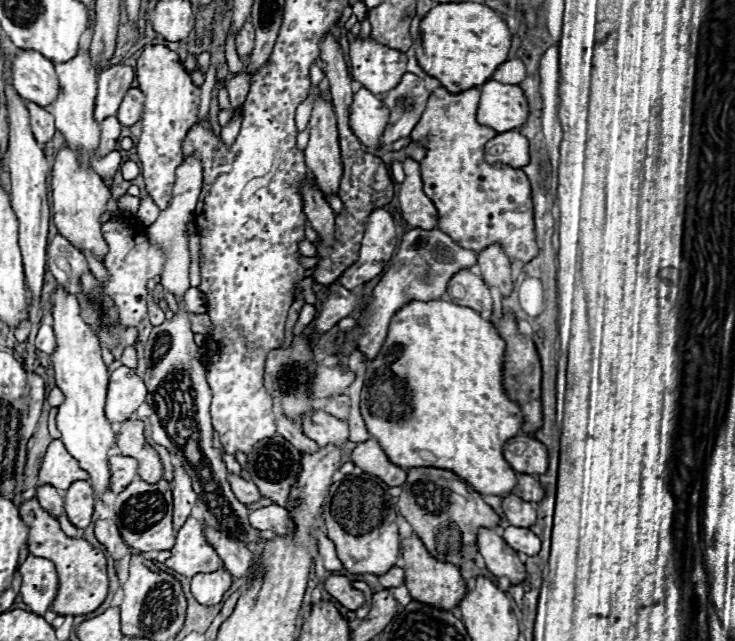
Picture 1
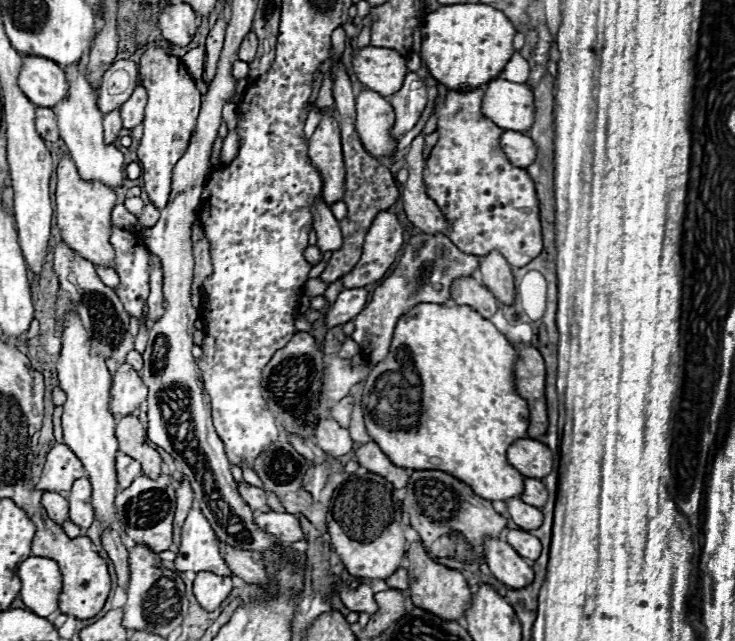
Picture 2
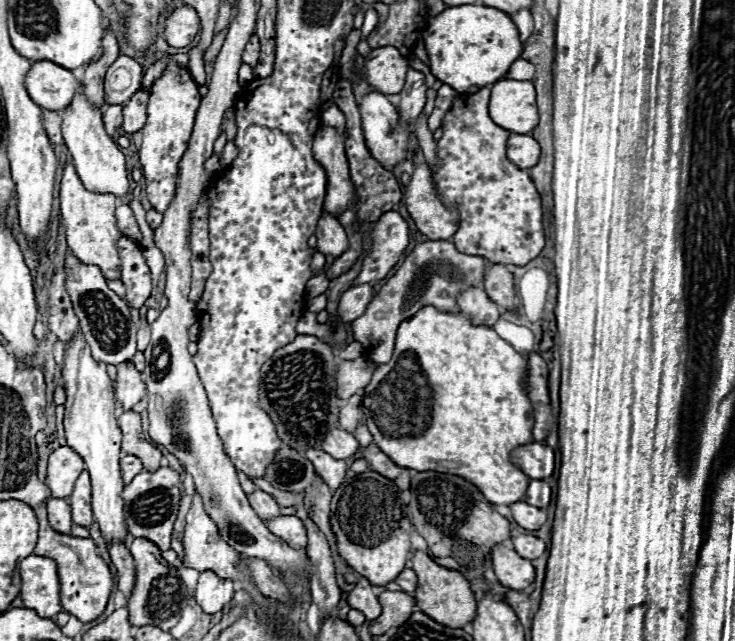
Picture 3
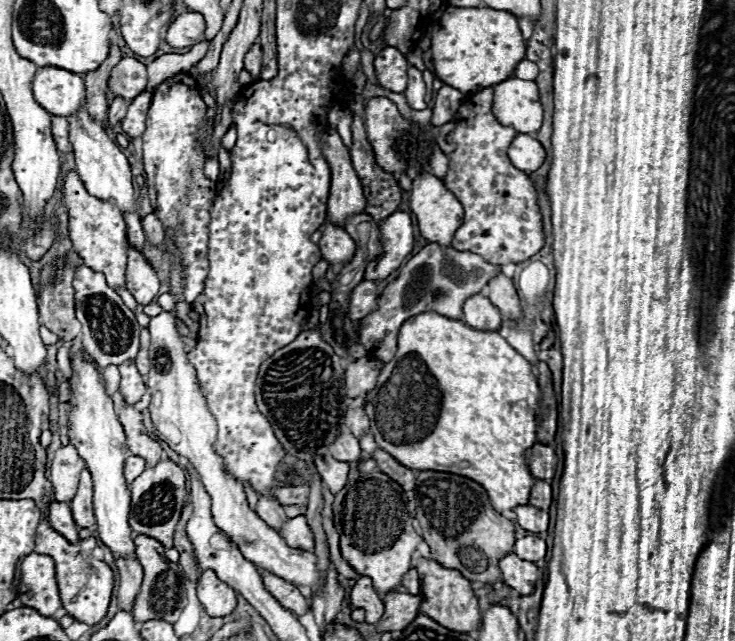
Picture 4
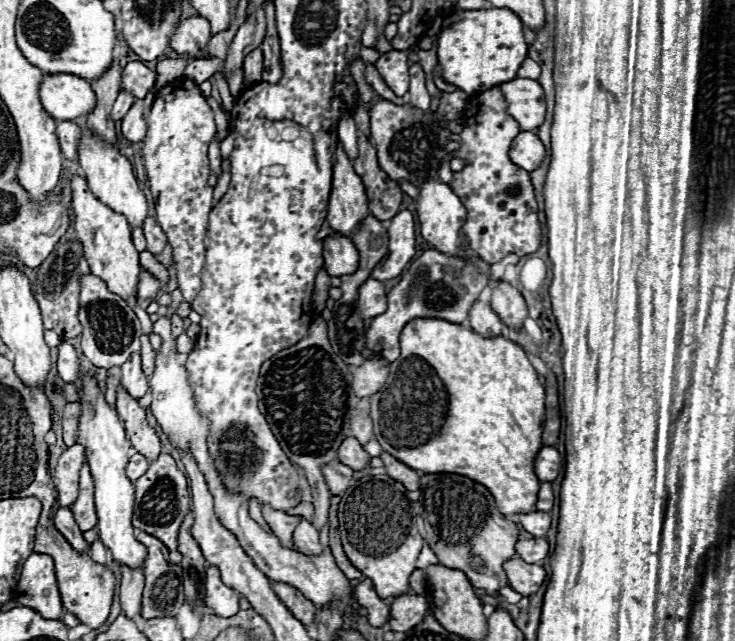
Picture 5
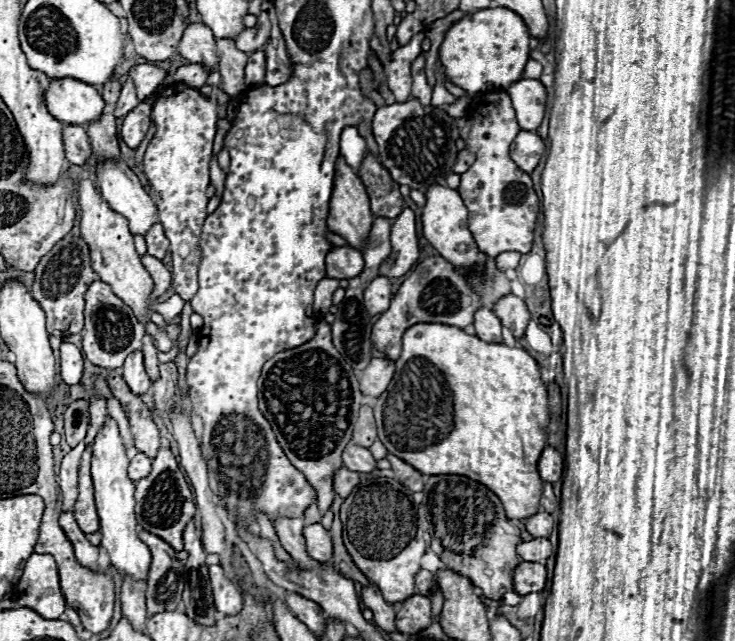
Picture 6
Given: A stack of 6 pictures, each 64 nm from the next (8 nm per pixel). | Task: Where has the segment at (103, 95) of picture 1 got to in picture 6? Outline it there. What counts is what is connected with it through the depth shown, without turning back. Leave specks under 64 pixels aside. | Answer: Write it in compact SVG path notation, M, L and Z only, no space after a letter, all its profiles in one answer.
M140 64L140 66L134 66L134 68L130 70L130 78L134 80L138 98L140 98L140 100L146 100L146 98L152 96L152 94L156 92L156 88L164 82L166 70L154 66L154 64Z

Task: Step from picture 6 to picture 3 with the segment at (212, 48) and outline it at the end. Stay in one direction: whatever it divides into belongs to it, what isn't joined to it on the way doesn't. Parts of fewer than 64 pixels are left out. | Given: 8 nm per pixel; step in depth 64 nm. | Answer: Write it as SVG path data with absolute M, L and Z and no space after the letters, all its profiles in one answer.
M182 6L166 18L164 38L174 48L190 46L190 42L196 38L198 32L200 32L200 18L196 10L192 10L190 6Z

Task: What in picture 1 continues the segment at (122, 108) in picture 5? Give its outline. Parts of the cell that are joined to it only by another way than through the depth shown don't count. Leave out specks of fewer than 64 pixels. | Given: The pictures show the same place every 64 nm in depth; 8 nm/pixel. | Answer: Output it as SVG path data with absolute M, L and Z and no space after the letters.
M116 114L108 116L108 118L104 118L100 122L100 130L102 130L102 134L100 134L100 146L98 146L98 154L100 156L104 156L104 154L108 154L110 150L116 148L116 142L120 138L120 128L122 126L120 126Z

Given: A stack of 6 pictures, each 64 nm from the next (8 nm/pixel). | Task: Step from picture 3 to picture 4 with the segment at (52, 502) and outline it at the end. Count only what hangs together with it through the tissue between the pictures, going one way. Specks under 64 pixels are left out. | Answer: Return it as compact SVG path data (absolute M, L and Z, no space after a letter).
M52 502L50 504L50 524L72 544L76 544L80 540L78 536L78 528L76 522L72 520L72 512L70 506L66 502Z

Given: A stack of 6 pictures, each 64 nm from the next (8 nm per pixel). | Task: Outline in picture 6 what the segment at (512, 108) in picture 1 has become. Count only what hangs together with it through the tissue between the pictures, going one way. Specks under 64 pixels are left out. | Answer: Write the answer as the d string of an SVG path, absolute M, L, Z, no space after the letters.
M522 78L506 90L516 110L518 126L522 130L536 130L546 110L546 88L540 80Z

